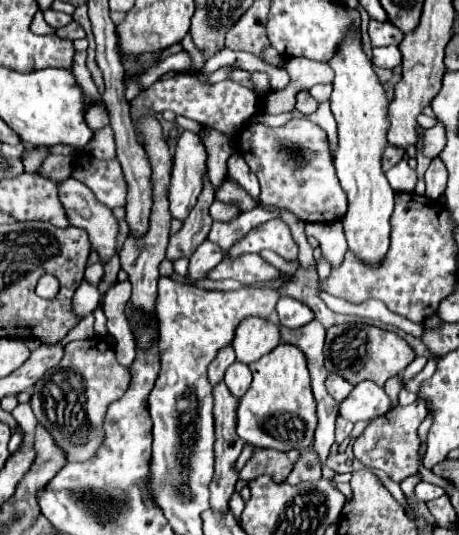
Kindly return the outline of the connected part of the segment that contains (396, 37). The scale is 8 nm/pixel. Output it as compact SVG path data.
M371 19L369 23L369 37L373 47L385 47L385 45L399 45L403 39L401 29L397 29L391 23L379 23Z

